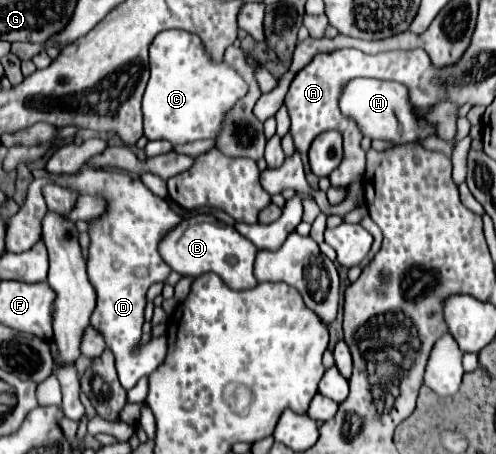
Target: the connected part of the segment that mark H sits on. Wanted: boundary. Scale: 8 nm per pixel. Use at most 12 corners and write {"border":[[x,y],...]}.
{"border":[[356,78],[340,98],[362,134],[394,144],[434,134],[398,82]]}

